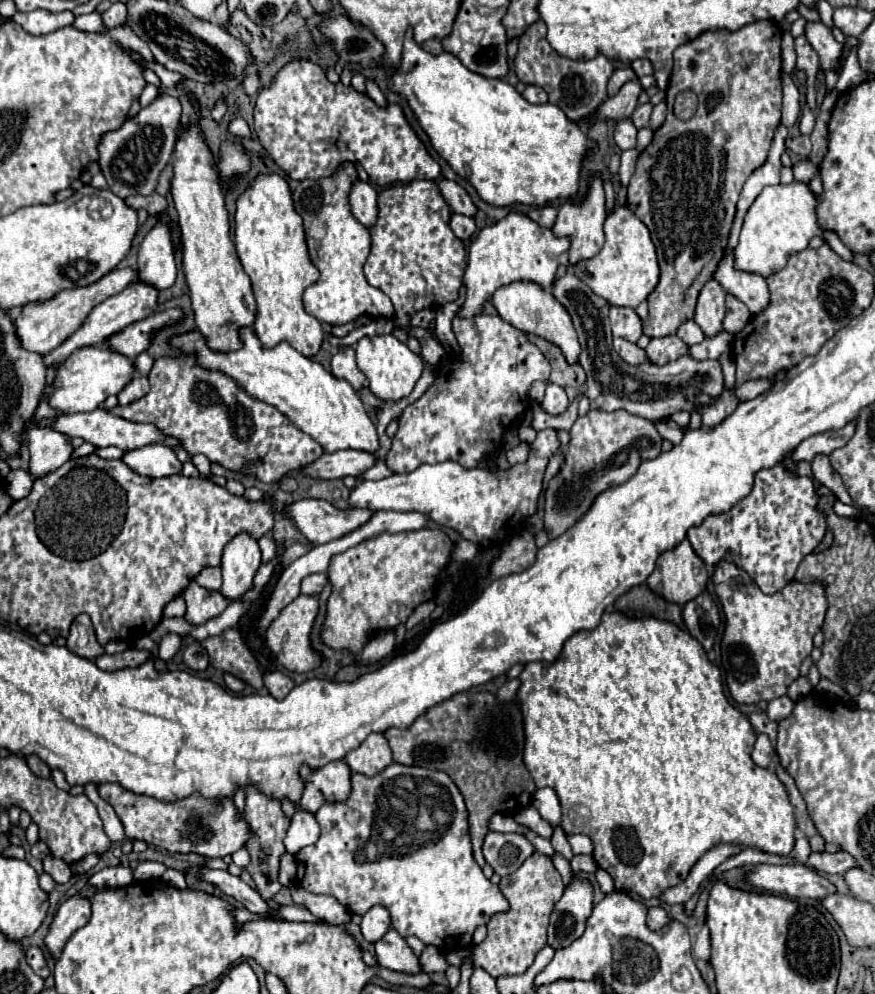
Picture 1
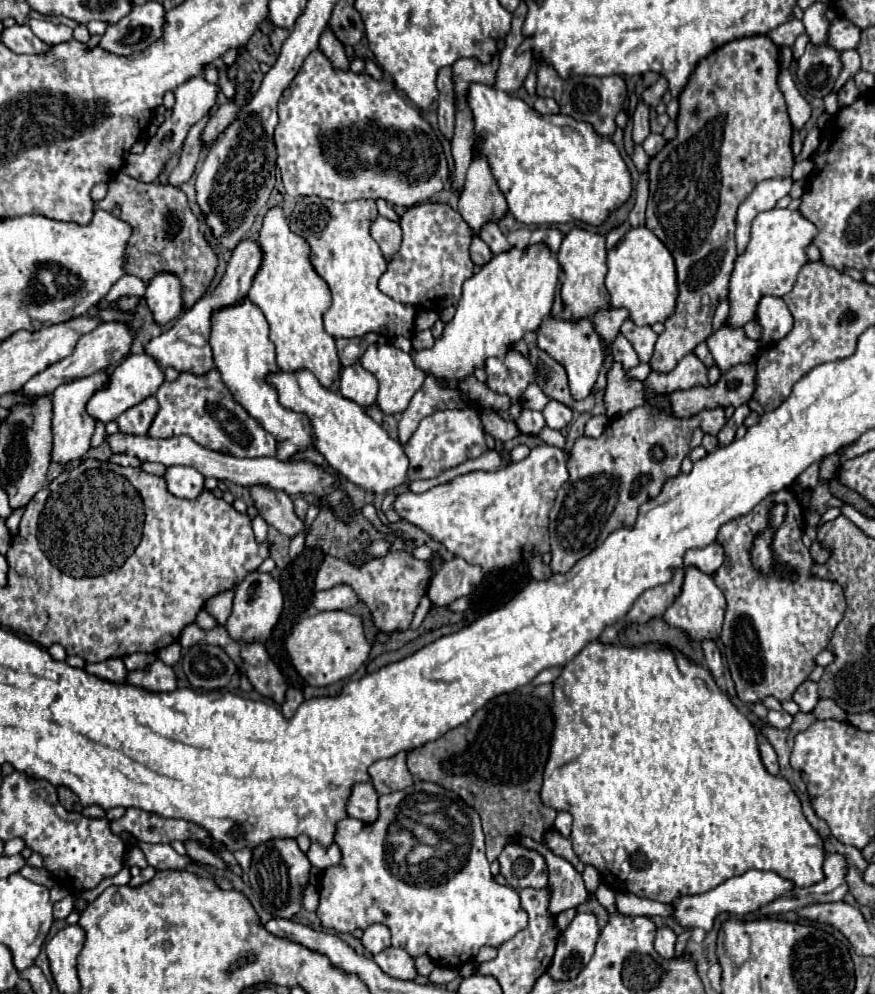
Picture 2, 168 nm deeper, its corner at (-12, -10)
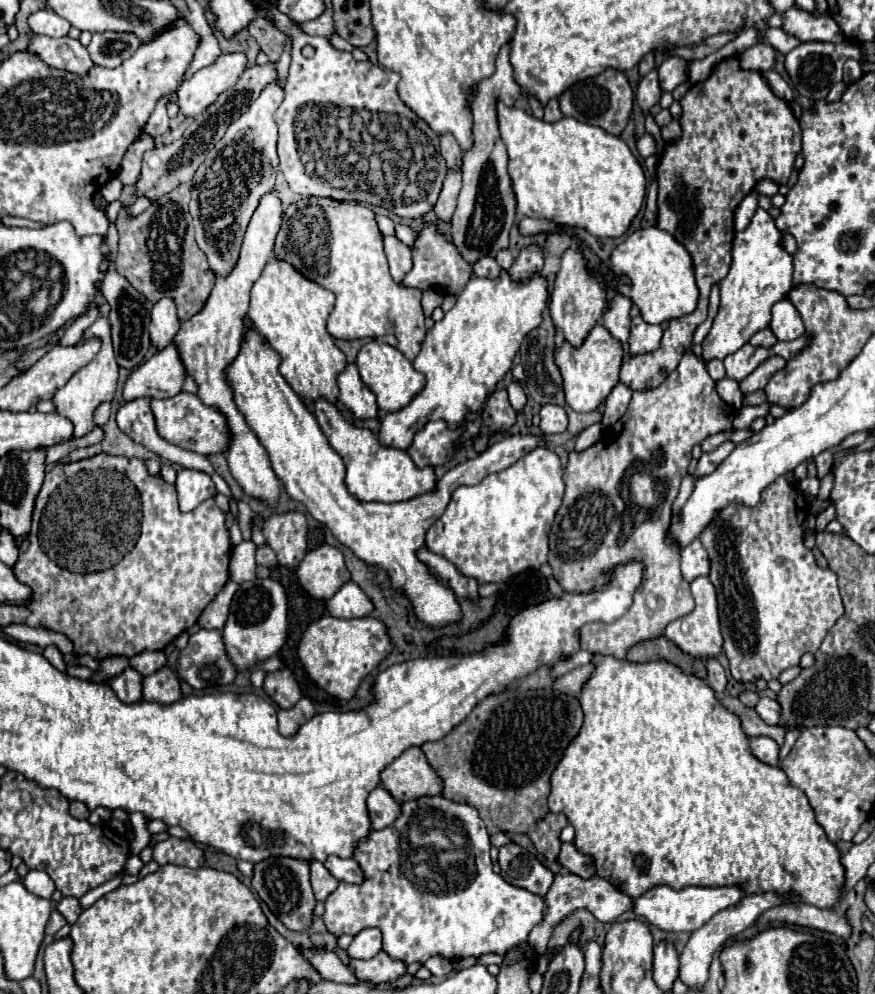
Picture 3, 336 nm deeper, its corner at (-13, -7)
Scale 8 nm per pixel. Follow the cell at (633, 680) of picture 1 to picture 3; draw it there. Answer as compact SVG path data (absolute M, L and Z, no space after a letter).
M594 654L592 666L594 672L580 692L584 724L576 734L576 738L564 750L562 760L558 762L556 770L550 776L548 806L552 812L566 814L568 822L576 828L576 838L574 838L576 850L594 858L596 874L600 878L606 878L614 888L620 888L620 892L632 898L636 898L644 890L662 884L674 890L682 890L684 886L732 886L732 884L750 882L750 894L768 892L768 890L776 890L776 892L796 890L802 902L820 908L832 908L836 904L836 900L840 898L840 888L844 884L844 868L840 864L840 854L836 846L828 840L822 826L816 824L814 810L810 808L806 794L800 788L792 786L780 768L768 766L760 762L756 756L752 756L750 740L742 730L740 718L716 698L714 690L704 680L682 672L678 666L666 660L650 660L638 664L604 654Z

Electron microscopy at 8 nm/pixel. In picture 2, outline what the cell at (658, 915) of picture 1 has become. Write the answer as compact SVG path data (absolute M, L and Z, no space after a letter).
M663 927L657 931L655 937L655 951L663 957L663 959L673 959L673 949L675 949L675 933L669 927Z

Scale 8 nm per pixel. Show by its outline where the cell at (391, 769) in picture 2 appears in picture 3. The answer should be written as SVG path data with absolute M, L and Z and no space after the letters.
M408 748L380 774L382 786L396 802L412 800L416 796L442 794L442 780L426 762L420 748Z

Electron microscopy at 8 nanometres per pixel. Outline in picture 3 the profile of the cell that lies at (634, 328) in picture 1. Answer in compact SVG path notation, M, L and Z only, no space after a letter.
M640 316L632 318L632 328L630 328L630 354L646 354L652 352L660 346L662 338L662 328L646 324Z

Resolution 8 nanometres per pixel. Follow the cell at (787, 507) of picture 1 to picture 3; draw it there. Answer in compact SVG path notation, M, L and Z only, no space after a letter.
M694 540L690 546L686 546L682 550L680 564L682 564L682 576L688 582L692 582L696 576L708 576L708 572L710 572L710 558L708 558L708 552L702 546L700 540Z

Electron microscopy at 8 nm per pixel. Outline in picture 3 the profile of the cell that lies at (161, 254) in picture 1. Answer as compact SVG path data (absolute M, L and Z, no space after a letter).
M160 298L152 308L150 322L150 340L160 348L168 346L180 328L180 320L176 314L176 302L172 298Z

